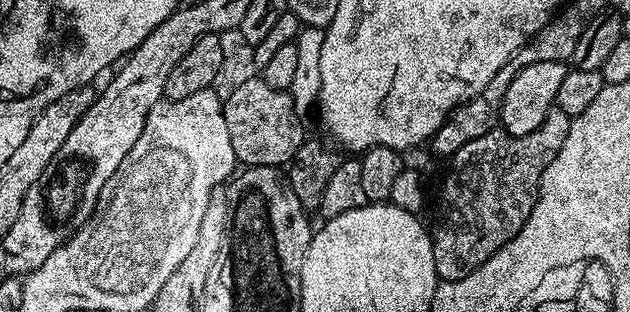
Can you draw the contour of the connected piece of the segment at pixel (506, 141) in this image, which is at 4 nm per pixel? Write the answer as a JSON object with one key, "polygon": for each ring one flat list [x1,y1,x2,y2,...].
{"polygon":[[554,106,543,118,543,126,531,130,531,134,512,136,494,130,475,138,475,142,467,142,452,156,449,173,441,184,437,221,431,224,438,281,467,278,523,230,537,201,543,170,559,154,570,119]]}

